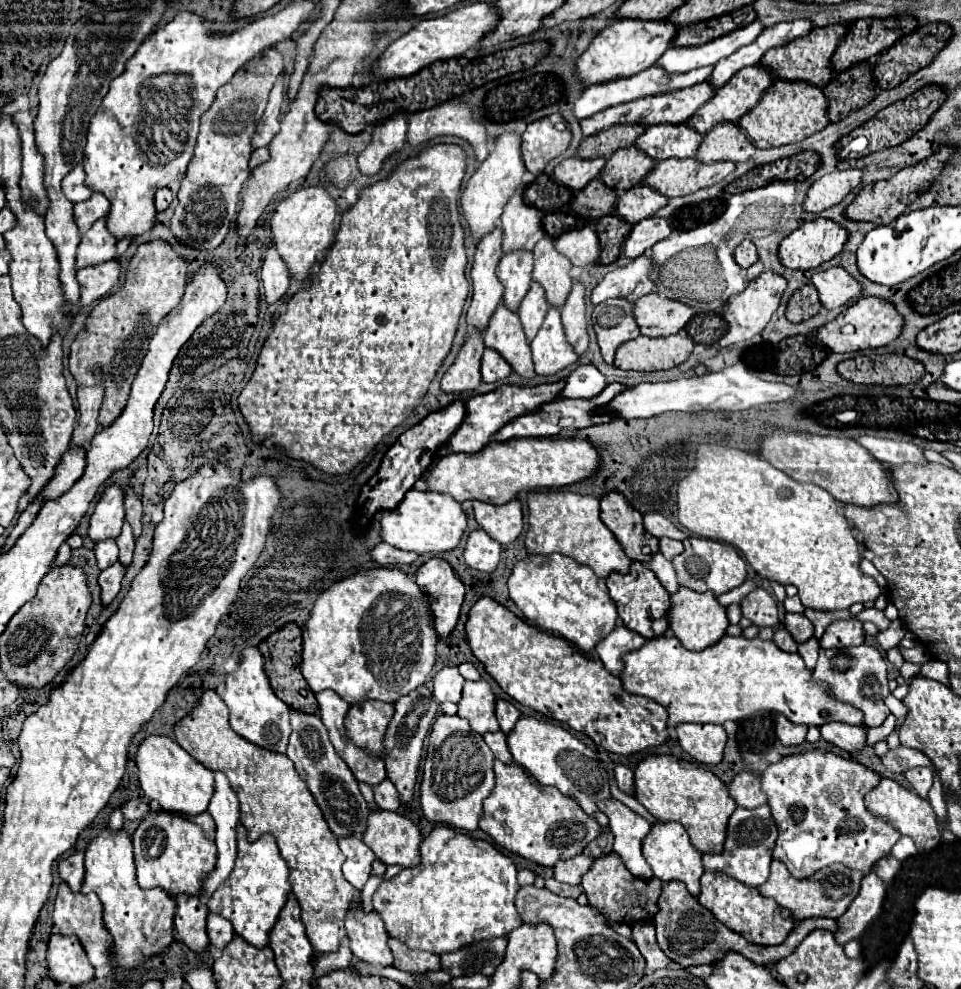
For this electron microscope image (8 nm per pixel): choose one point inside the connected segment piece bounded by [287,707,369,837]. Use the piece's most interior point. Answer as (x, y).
(330, 781)

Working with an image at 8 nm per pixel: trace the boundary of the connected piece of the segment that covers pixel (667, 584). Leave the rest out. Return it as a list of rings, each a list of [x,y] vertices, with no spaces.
[[[657,551],[657,553],[651,555],[649,567],[651,567],[651,571],[657,575],[657,579],[663,583],[663,587],[665,587],[669,593],[675,593],[675,589],[679,587],[677,577],[675,577],[675,569],[673,569],[671,561],[667,561],[667,559],[661,555],[661,551]]]

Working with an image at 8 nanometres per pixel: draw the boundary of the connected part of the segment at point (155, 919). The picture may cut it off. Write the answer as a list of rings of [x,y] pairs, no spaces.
[[[101,829],[85,849],[83,893],[97,893],[103,903],[103,921],[113,933],[113,951],[119,969],[133,969],[143,957],[161,953],[173,941],[175,901],[161,887],[141,889],[135,877],[133,843],[125,829]]]

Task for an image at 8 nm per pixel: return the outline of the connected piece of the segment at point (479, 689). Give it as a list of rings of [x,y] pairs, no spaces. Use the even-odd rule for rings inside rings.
[[[465,681],[463,697],[457,707],[457,715],[467,719],[475,733],[483,735],[487,731],[499,731],[495,717],[495,695],[487,681]]]

